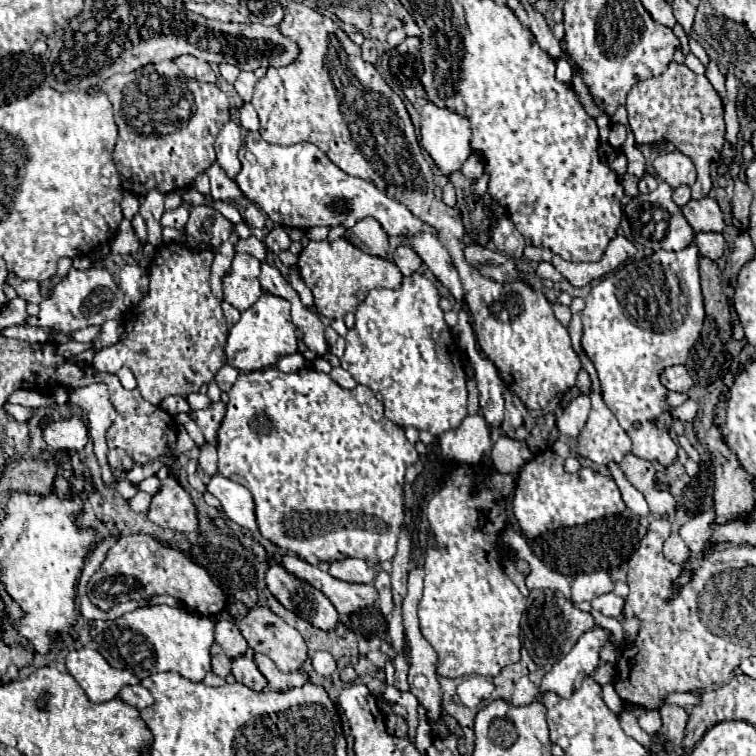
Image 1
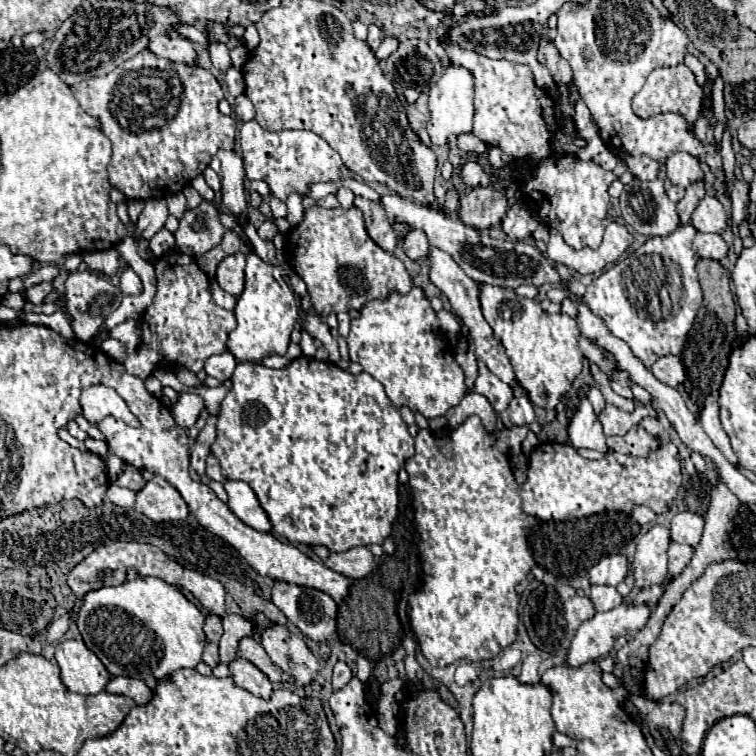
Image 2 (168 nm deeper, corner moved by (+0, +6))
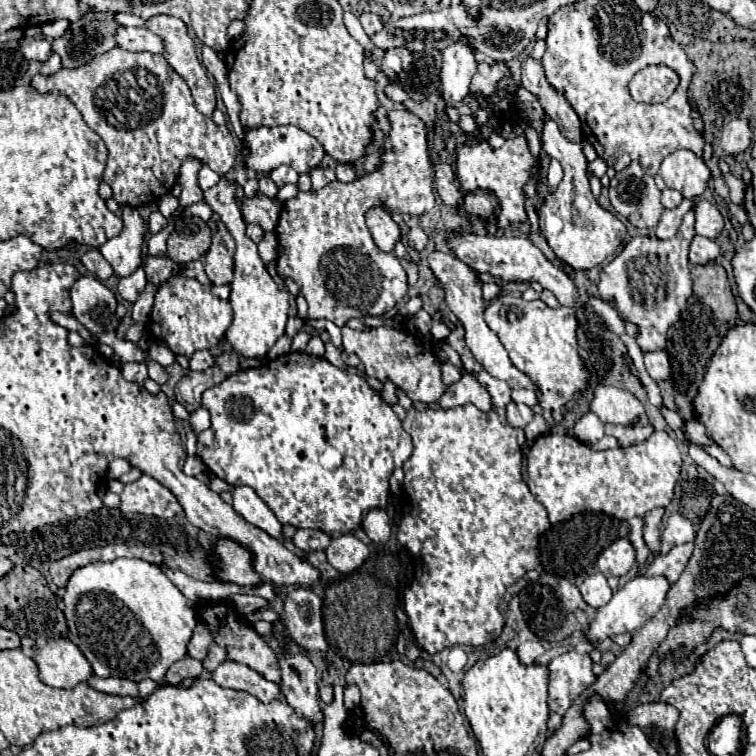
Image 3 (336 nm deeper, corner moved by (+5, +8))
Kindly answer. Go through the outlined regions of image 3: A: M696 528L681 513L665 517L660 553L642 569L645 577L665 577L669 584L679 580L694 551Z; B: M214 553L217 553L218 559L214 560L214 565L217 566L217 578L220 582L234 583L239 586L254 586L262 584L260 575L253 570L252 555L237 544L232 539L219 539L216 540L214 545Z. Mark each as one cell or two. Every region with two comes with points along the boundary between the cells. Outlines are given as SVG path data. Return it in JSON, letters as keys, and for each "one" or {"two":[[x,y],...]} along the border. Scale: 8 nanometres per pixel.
{"A":{"two":[[693,543],[675,544],[666,552],[660,552]]},"B":"one"}

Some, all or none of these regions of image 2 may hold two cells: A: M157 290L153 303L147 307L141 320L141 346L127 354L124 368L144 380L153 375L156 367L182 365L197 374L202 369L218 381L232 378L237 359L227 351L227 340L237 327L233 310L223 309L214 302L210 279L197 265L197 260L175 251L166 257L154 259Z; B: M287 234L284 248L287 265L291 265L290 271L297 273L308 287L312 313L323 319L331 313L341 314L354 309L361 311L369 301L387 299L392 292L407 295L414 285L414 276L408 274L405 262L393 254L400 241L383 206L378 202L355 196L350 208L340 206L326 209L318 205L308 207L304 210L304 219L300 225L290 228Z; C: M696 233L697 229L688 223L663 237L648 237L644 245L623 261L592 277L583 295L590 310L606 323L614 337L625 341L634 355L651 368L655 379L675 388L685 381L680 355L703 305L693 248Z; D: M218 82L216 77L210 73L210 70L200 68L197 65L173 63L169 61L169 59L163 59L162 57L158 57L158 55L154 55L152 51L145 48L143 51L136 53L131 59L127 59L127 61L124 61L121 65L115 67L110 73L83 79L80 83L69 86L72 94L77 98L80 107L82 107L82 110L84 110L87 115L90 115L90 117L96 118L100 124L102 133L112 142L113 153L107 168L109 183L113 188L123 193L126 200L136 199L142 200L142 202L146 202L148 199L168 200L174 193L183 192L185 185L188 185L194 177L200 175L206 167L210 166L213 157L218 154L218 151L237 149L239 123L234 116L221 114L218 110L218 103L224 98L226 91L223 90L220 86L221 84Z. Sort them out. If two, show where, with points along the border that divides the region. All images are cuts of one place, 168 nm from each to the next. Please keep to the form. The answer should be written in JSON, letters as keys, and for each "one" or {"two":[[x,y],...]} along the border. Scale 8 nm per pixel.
{"A":{"two":[[226,351],[212,354],[203,363],[203,368]]},"B":{"two":[[353,206],[356,206],[361,211],[367,234],[383,250],[392,253]]},"C":{"two":[[679,357],[674,354],[663,355],[651,368]]},"D":"one"}

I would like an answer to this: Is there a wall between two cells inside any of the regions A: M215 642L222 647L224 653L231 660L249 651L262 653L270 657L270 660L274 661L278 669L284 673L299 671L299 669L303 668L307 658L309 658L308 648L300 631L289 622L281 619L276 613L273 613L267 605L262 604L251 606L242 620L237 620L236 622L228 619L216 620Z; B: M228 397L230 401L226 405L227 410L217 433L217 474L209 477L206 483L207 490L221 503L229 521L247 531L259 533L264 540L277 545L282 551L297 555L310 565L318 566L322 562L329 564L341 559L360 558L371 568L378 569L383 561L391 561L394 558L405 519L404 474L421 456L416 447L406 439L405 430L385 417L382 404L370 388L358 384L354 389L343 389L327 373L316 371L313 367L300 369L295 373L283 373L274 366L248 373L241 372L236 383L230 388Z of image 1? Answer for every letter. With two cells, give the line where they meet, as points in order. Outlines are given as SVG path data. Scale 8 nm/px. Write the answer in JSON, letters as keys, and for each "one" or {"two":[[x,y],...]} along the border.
{"A":{"two":[[236,622],[236,626],[250,650]]},"B":{"two":[[217,474],[240,482],[249,490],[253,498],[254,516],[258,532]]}}

